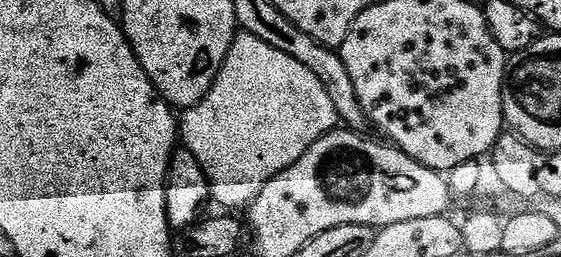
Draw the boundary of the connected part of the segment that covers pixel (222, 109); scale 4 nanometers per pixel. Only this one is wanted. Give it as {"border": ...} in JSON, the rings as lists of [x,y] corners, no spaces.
{"border":[[[237,30],[230,53],[226,53],[226,61],[214,85],[210,85],[210,93],[206,93],[198,105],[187,108],[179,116],[178,139],[187,151],[198,157],[198,165],[202,165],[208,178],[211,202],[217,203],[220,209],[244,209],[255,201],[256,194],[263,189],[266,181],[297,163],[310,145],[337,130],[337,127],[336,110],[330,96],[326,94],[326,89],[322,89],[322,81],[318,81],[306,65],[274,49],[274,45],[266,45],[262,37]]]}

